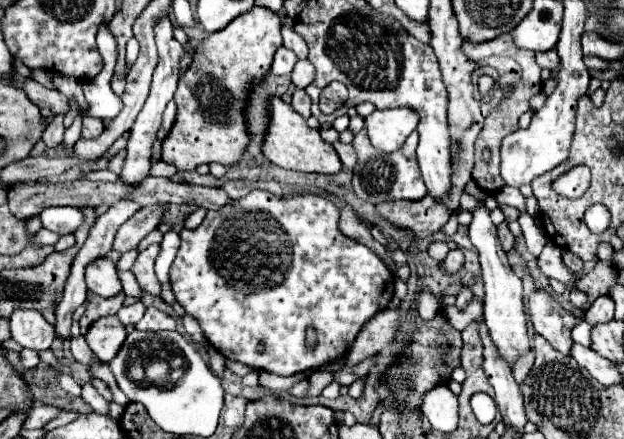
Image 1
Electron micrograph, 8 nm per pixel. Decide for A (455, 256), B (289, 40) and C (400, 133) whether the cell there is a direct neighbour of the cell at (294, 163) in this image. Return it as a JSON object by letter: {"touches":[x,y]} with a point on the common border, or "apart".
{"A":"apart","B":"apart","C":"apart"}

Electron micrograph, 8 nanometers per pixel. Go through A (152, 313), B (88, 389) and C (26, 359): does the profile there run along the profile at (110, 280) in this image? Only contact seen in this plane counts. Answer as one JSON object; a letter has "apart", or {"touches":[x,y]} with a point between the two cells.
{"A":"apart","B":"apart","C":"apart"}

